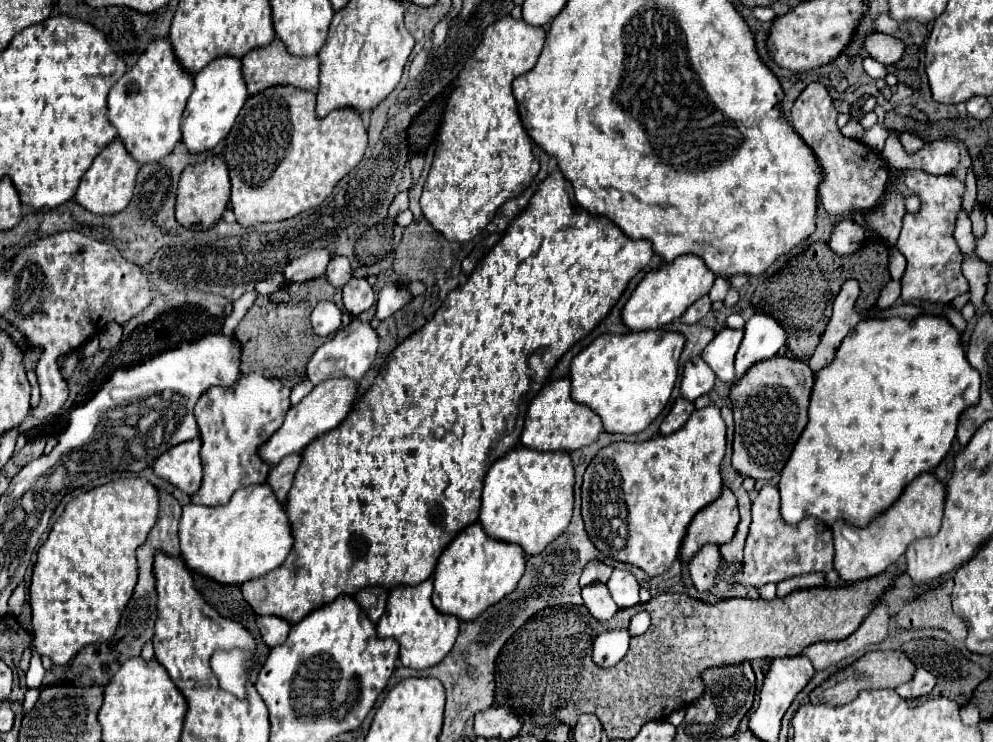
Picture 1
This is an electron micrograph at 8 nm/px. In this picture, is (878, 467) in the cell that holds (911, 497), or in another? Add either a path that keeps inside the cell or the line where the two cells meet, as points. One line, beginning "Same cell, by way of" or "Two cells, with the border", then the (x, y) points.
Two cells, with the border (885, 511), (895, 505), (900, 499), (900, 494), (902, 494), (904, 488), (909, 483), (912, 483), (912, 480), (915, 480), (920, 474), (926, 473)

